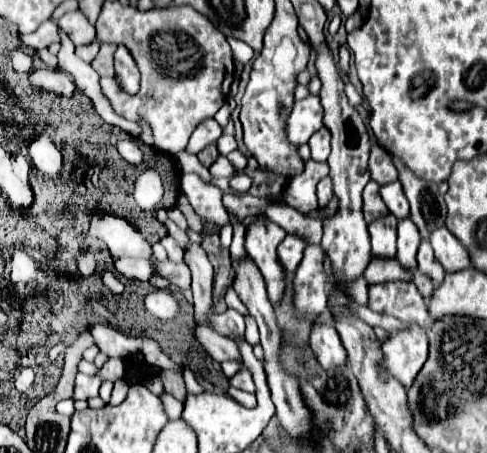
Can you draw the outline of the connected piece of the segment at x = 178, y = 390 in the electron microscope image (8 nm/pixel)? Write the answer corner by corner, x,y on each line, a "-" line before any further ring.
162,371
160,377
162,377
162,383
164,383
166,393
174,395
178,401
184,401
184,397
186,397
186,387
184,387
184,377
182,377
182,373

